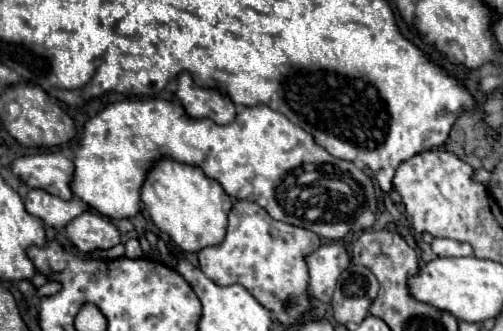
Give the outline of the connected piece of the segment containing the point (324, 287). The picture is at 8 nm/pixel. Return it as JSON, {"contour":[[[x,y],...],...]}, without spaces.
{"contour":[[[340,242],[322,244],[312,256],[306,258],[310,270],[310,294],[316,300],[330,302],[340,274],[348,268],[350,258]]]}

